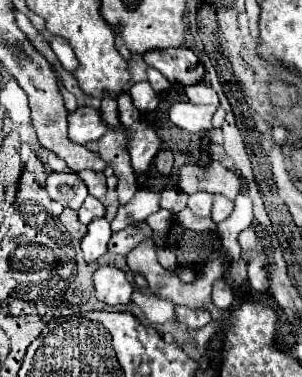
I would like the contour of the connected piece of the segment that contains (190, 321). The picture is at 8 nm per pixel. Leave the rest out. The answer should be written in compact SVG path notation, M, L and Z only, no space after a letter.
M175 306L175 316L179 322L183 322L185 326L193 328L193 330L199 330L203 328L205 324L211 322L211 314L209 312L203 312L203 310L191 310L187 306Z

